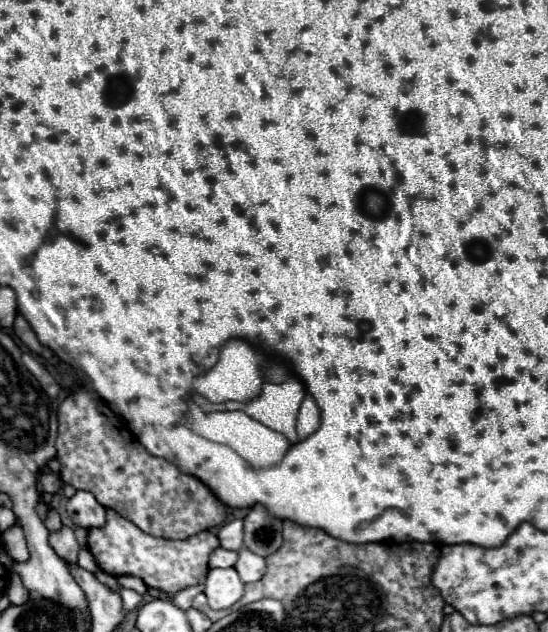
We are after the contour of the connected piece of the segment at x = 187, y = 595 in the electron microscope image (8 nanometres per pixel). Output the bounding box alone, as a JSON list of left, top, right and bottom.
[171,584,204,611]

